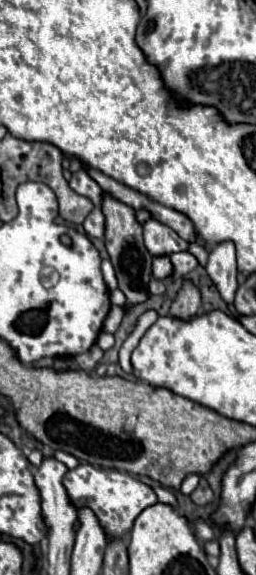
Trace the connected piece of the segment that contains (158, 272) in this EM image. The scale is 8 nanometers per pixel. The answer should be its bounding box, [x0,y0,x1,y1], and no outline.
[152,256,172,282]

